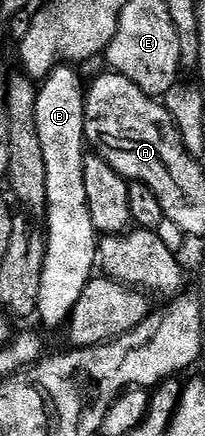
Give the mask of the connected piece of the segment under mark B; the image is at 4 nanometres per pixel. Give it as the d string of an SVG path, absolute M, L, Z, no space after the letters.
M58 66L56 70L50 74L46 80L40 81L37 90L37 101L35 102L35 127L39 130L39 147L43 150L43 162L47 165L47 202L43 213L44 219L49 219L49 237L43 241L45 250L45 261L43 262L43 278L39 282L39 302L37 303L36 315L41 316L41 320L49 328L57 328L68 321L70 314L75 310L75 302L79 302L79 294L83 294L83 290L89 285L90 280L95 276L95 265L97 264L97 241L99 233L95 230L95 226L91 222L91 210L87 210L87 186L83 186L83 166L85 165L85 157L87 155L87 145L85 143L85 93L83 80L81 84L81 76L76 67Z

